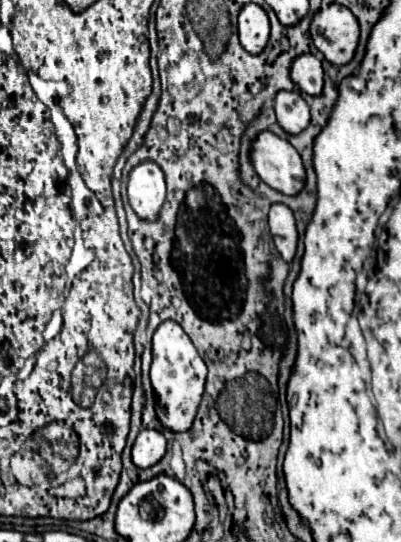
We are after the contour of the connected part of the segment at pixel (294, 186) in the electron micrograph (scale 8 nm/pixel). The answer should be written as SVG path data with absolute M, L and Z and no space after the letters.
M264 130L252 144L252 162L256 174L270 188L296 196L306 182L306 170L300 154L290 142Z

